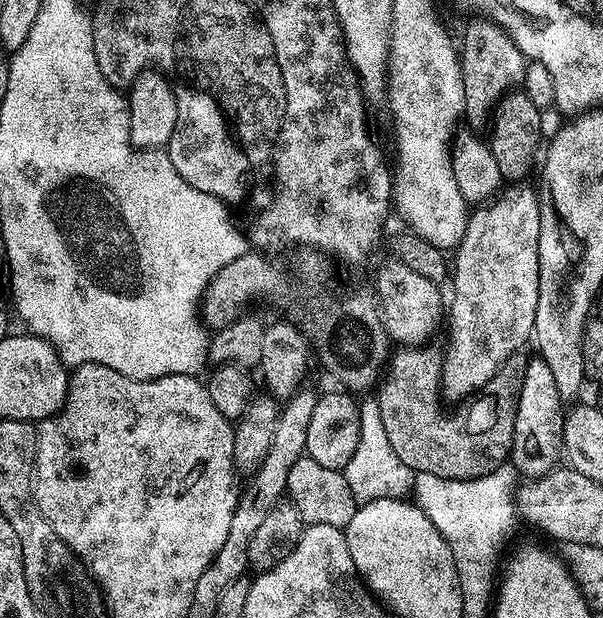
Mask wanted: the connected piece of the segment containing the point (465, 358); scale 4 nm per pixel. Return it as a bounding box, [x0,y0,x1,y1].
[441,182,541,401]

